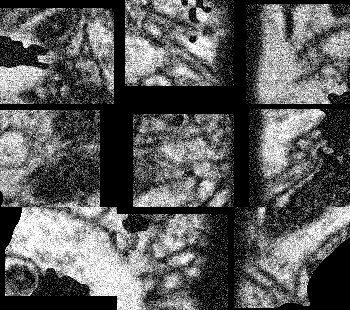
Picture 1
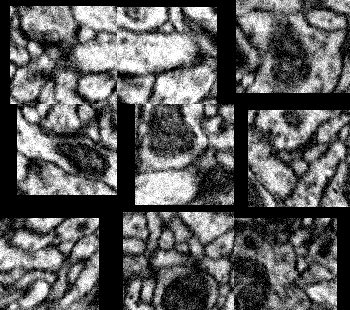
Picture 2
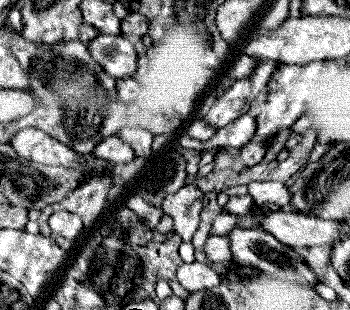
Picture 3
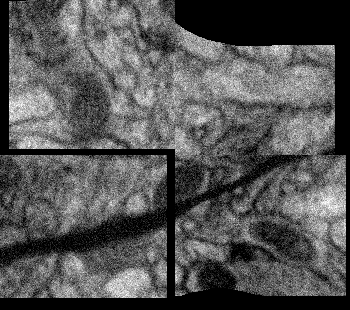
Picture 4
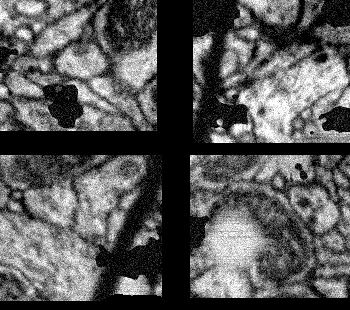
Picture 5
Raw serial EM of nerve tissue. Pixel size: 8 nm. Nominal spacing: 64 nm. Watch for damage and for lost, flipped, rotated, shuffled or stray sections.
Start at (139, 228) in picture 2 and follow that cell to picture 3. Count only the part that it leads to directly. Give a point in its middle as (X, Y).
(140, 140)

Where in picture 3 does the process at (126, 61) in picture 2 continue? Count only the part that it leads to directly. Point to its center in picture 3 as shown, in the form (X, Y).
(305, 39)

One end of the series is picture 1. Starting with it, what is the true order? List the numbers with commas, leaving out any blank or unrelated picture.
1, 5, 3, 4, 2

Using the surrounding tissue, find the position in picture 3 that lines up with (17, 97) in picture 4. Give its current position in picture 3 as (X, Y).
(12, 92)

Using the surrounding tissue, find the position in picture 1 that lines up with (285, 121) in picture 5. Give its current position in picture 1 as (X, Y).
(276, 140)

